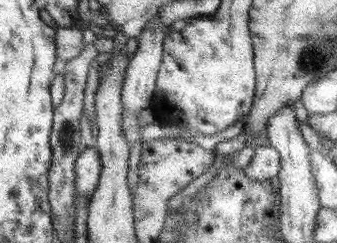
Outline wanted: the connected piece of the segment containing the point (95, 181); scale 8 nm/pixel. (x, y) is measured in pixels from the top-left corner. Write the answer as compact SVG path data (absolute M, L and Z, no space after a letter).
M85 147L83 153L77 158L75 166L74 183L79 196L88 197L90 200L99 184L101 166L100 155L96 148Z

